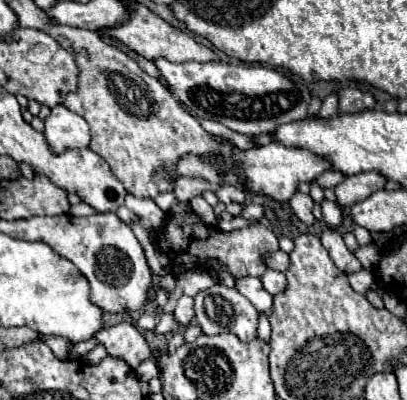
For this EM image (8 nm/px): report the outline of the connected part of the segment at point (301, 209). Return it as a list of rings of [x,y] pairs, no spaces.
[[[295,191],[295,195],[289,199],[289,205],[291,205],[293,213],[295,213],[303,223],[311,225],[311,223],[315,221],[315,217],[313,217],[313,213],[311,213],[311,211],[313,211],[315,201],[311,199],[311,195],[309,195],[309,193]]]

